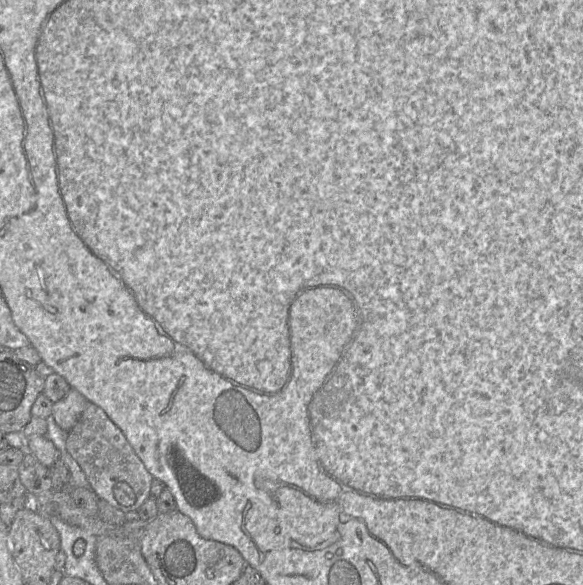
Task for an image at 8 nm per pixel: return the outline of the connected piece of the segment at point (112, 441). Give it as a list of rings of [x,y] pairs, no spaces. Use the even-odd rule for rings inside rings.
[[[87,402],[86,408],[78,422],[67,433],[66,449],[84,471],[90,488],[96,493],[98,498],[104,499],[113,507],[126,513],[139,509],[140,506],[151,497],[152,474],[147,470],[142,460],[135,453],[121,429],[98,405]]]

